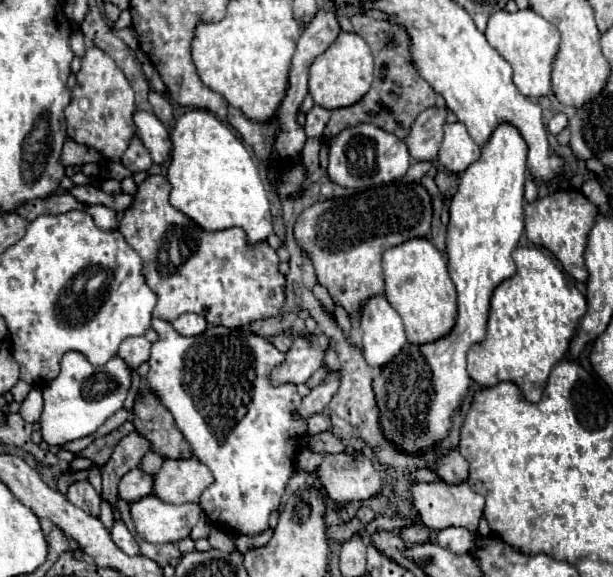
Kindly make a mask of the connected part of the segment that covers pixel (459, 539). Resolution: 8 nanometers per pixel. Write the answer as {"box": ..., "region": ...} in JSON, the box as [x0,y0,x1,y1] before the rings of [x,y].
{"box":[436,528,476,554],"region":[[[444,528],[438,532],[438,538],[436,538],[436,542],[442,548],[448,548],[460,554],[468,554],[474,548],[474,540],[476,536],[466,528]]]}

